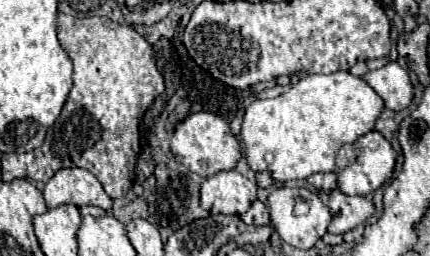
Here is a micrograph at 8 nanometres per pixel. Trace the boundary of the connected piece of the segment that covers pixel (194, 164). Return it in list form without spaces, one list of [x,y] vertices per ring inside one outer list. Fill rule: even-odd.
[[[207,111],[193,113],[175,127],[175,133],[171,137],[171,151],[179,163],[201,177],[211,177],[219,171],[231,171],[241,159],[241,145],[239,139],[231,133],[229,123],[219,115]]]

